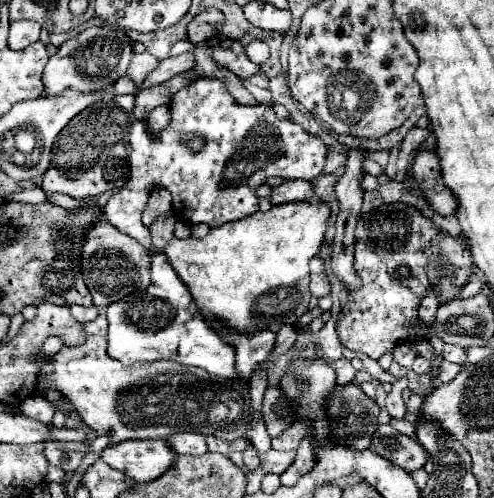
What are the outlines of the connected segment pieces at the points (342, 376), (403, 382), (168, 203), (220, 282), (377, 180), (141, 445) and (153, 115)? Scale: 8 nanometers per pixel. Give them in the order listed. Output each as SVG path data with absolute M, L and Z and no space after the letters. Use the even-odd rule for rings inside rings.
M340 358L340 360L336 360L336 362L332 362L332 366L334 366L334 370L336 370L336 378L338 378L338 384L348 384L348 382L352 382L354 380L354 374L356 374L356 370L352 368L352 364L350 364L350 360L344 360L344 358Z
M400 378L396 384L392 384L392 390L386 396L386 408L392 418L404 418L406 416L406 406L402 400L402 390L408 388L408 378Z
M154 188L152 194L150 194L150 200L148 200L148 206L142 212L144 226L150 226L166 210L172 210L172 196L170 196L170 192L164 190L164 188Z
M296 202L296 204L284 204L284 206L272 206L268 212L254 212L252 216L246 216L244 220L236 220L232 224L224 224L218 228L212 228L204 238L186 238L186 240L170 240L170 244L166 246L164 254L168 256L172 268L176 270L176 274L180 276L180 280L188 286L188 290L192 292L196 306L200 308L202 316L206 318L206 322L214 324L222 324L228 332L236 332L236 334L258 334L262 330L270 330L270 332L278 332L282 326L294 326L294 322L308 310L308 302L310 302L310 290L308 290L308 280L310 280L310 268L308 262L312 256L318 254L320 244L324 242L324 234L326 234L326 226L328 226L328 216L330 216L330 208L324 202L318 204L310 204L310 202Z
M364 174L364 178L362 178L362 188L366 191L373 191L374 188L378 188L380 185L384 185L390 181L391 179L386 176L386 174L380 174L380 176Z
M128 440L128 442L120 442L120 444L112 444L112 446L104 448L100 454L100 460L112 468L124 472L128 478L132 478L136 482L150 482L150 480L156 480L158 476L162 476L174 464L176 454L168 448L166 440Z
M166 104L154 108L148 116L148 124L152 128L152 132L160 132L160 128L166 128L168 126L168 120L170 120L170 110Z

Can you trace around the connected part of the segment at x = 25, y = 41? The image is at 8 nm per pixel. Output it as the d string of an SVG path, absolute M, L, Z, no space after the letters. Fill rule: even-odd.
M18 20L18 22L10 22L10 38L8 38L8 46L12 48L26 48L28 44L36 42L40 38L40 30L42 26L36 20Z

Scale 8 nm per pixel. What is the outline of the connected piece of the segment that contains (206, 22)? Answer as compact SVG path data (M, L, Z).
M208 8L204 12L200 12L190 24L188 24L188 38L192 42L202 44L204 40L212 38L218 34L218 28L222 26L224 16L222 12L218 12L216 8Z

